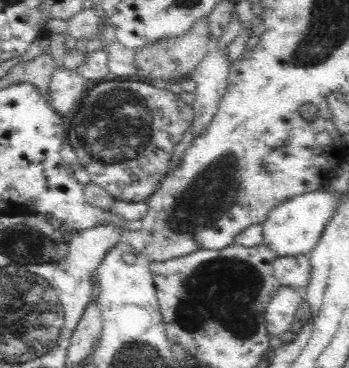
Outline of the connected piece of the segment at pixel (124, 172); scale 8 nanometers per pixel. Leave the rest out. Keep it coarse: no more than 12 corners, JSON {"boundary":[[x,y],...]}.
{"boundary":[[133,78],[94,83],[66,140],[91,181],[145,202],[195,114]]}

